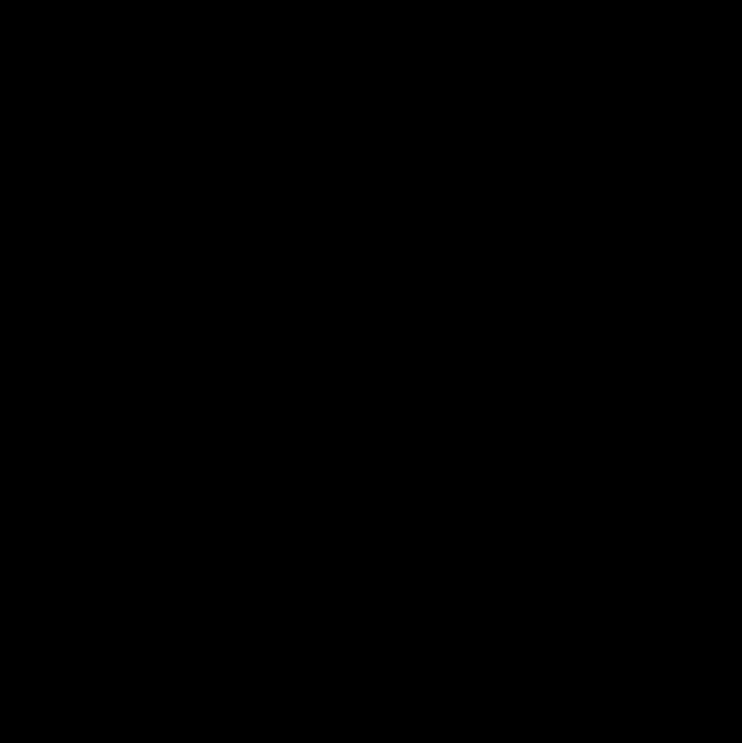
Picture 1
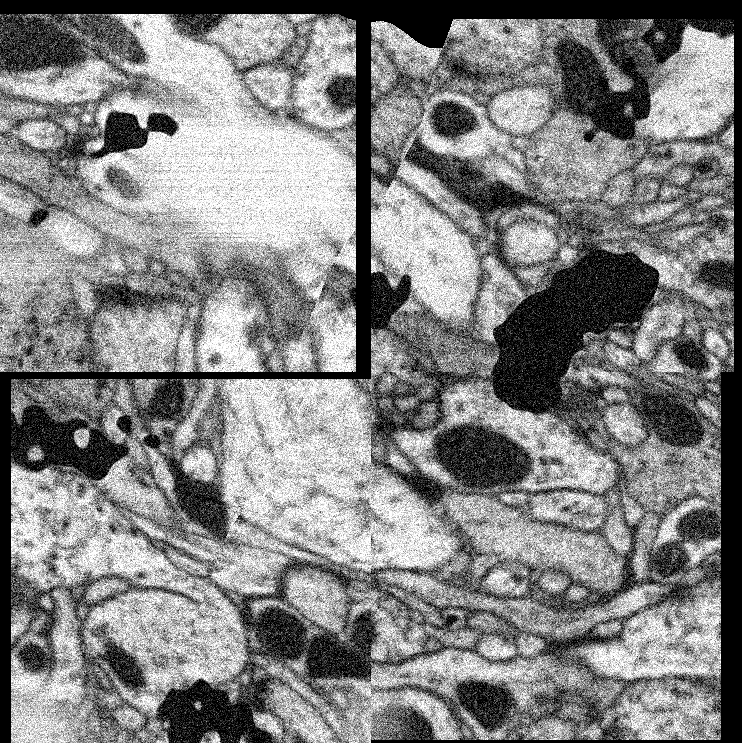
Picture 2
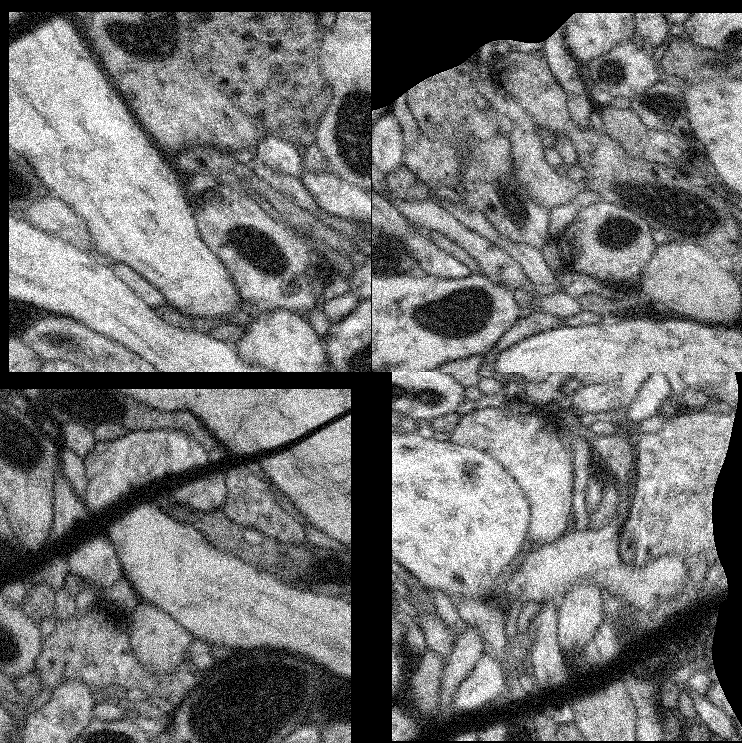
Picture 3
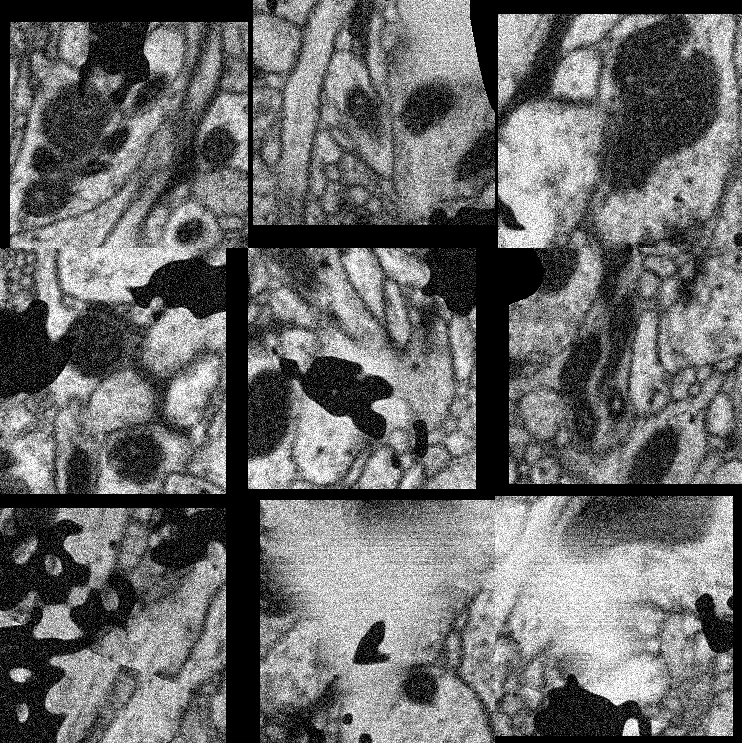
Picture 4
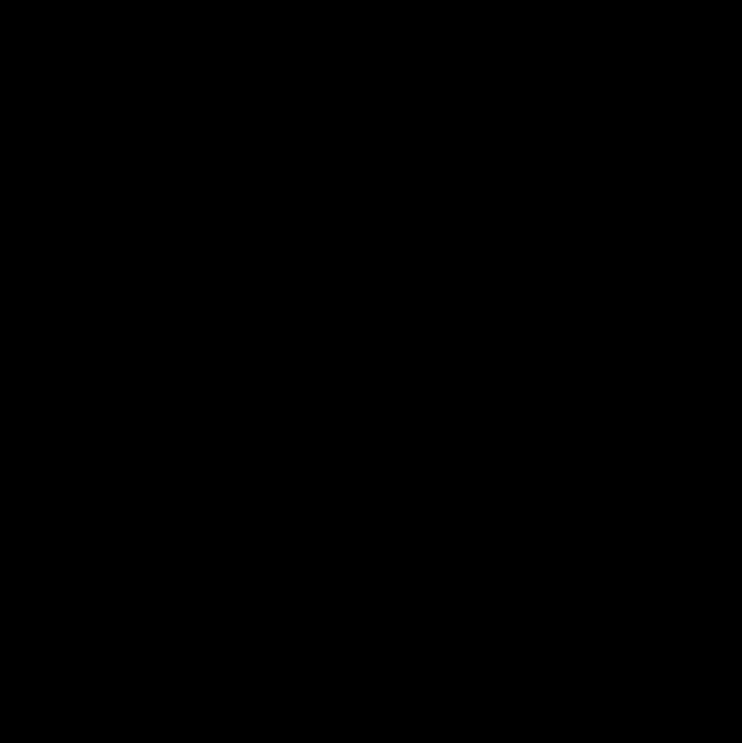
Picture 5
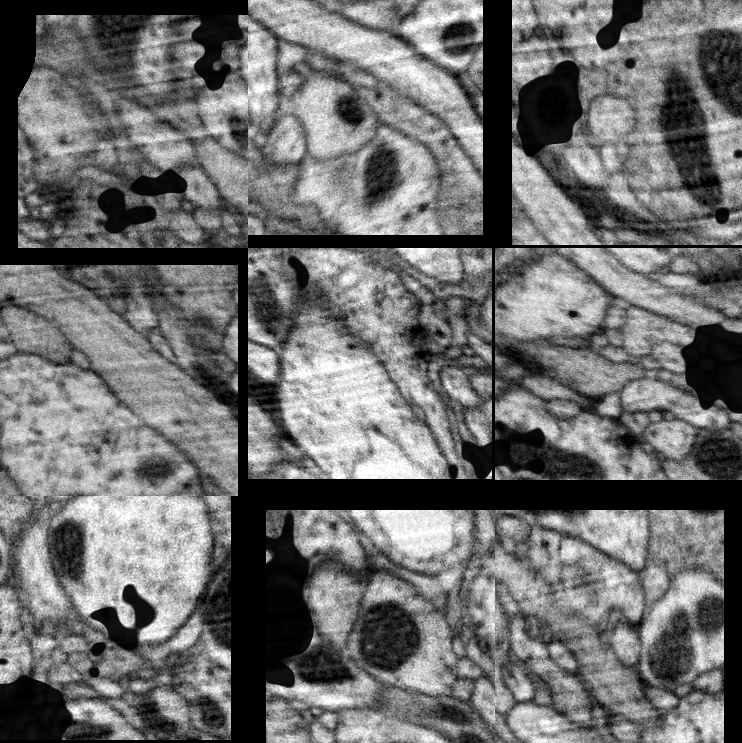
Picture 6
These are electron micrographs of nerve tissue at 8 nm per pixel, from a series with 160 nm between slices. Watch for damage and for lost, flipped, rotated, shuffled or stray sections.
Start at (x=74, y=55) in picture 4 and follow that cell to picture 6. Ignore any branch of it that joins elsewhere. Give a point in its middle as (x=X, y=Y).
(x=283, y=142)

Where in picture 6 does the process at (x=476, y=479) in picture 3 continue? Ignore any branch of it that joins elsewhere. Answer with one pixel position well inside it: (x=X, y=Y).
(x=135, y=561)

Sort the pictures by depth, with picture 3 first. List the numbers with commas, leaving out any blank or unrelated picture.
3, 2, 6, 4

